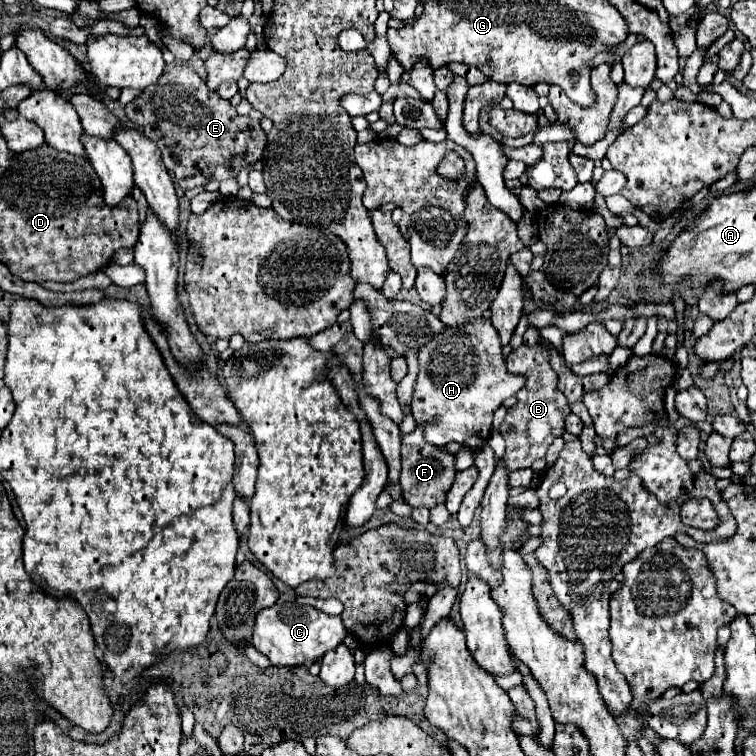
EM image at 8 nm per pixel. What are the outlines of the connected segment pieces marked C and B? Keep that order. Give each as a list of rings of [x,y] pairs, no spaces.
[[[277,601],[269,609],[257,613],[251,643],[271,661],[271,665],[297,667],[311,665],[323,657],[323,653],[335,649],[345,639],[345,635],[347,629],[341,617],[331,617],[311,605],[299,605],[297,601]]]
[[[521,345],[513,349],[507,357],[507,369],[521,373],[527,377],[527,383],[517,393],[517,403],[507,409],[507,417],[501,423],[501,435],[507,443],[505,451],[505,467],[509,471],[531,467],[531,463],[539,457],[545,457],[547,447],[551,445],[553,437],[563,435],[565,431],[565,415],[571,407],[565,401],[565,395],[557,389],[557,373],[549,365],[549,355],[541,345]]]

